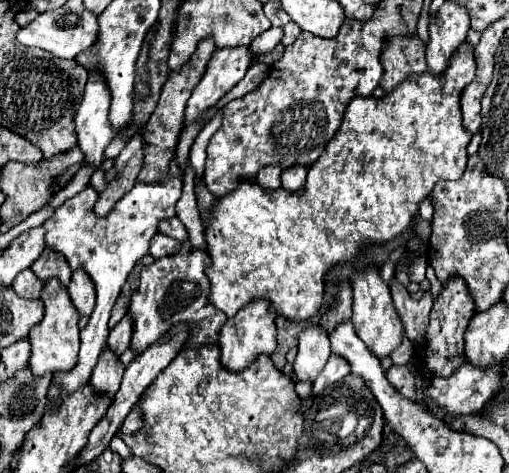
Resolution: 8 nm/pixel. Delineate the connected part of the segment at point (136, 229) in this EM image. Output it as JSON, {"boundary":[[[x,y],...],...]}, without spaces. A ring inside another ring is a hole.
{"boundary":[[[171,162],[171,170],[165,182],[159,184],[143,184],[137,182],[131,192],[127,192],[117,206],[109,212],[107,218],[97,218],[93,212],[93,204],[97,202],[97,192],[87,186],[77,196],[65,200],[63,206],[59,206],[53,216],[43,224],[45,230],[45,246],[63,254],[71,270],[85,270],[89,278],[95,284],[97,290],[97,306],[89,318],[89,324],[81,330],[81,350],[79,350],[79,364],[67,372],[67,374],[53,374],[49,394],[47,394],[47,406],[59,408],[61,394],[73,394],[81,386],[85,386],[91,378],[91,372],[99,360],[99,354],[107,346],[109,336],[109,316],[113,310],[113,304],[133,270],[133,266],[149,254],[151,238],[159,232],[159,222],[175,216],[175,202],[181,196],[181,174],[177,168],[177,162]]]}

